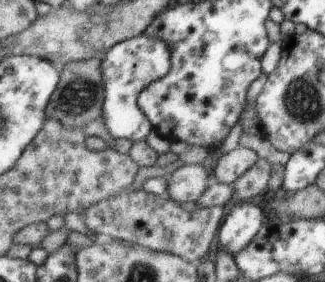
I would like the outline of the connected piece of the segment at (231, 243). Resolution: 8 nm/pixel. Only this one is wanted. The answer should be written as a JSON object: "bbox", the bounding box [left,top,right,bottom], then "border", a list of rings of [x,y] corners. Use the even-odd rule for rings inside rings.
{"bbox":[216,201,264,256],"border":[[[243,201],[235,203],[229,207],[227,216],[219,227],[216,249],[223,247],[233,256],[249,244],[264,222],[262,207]]]}

